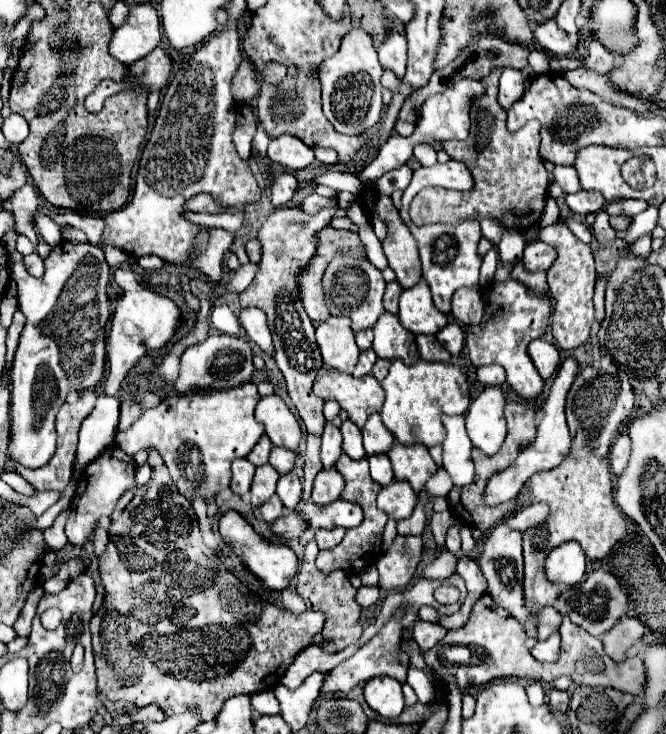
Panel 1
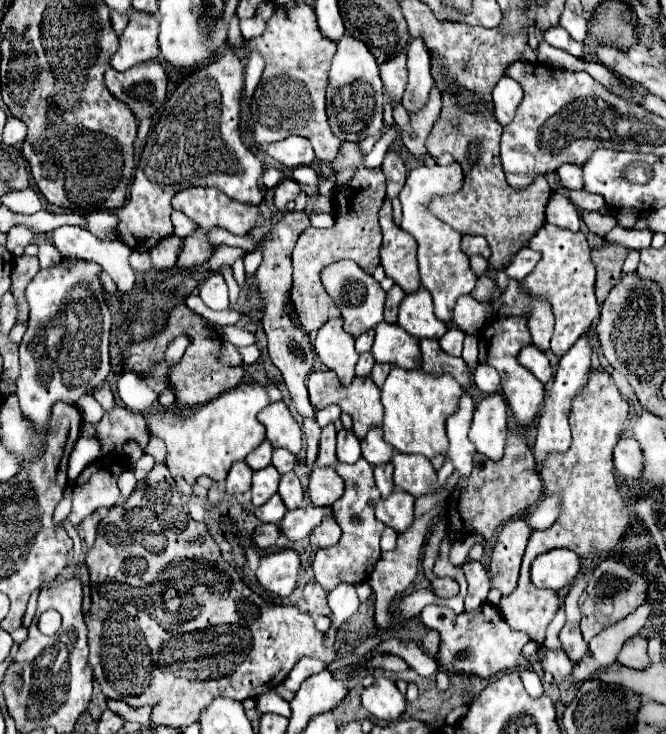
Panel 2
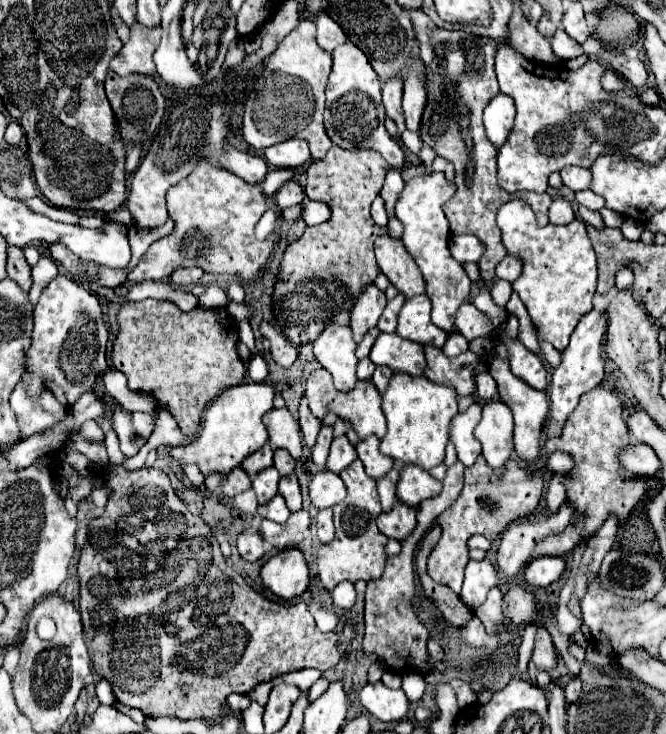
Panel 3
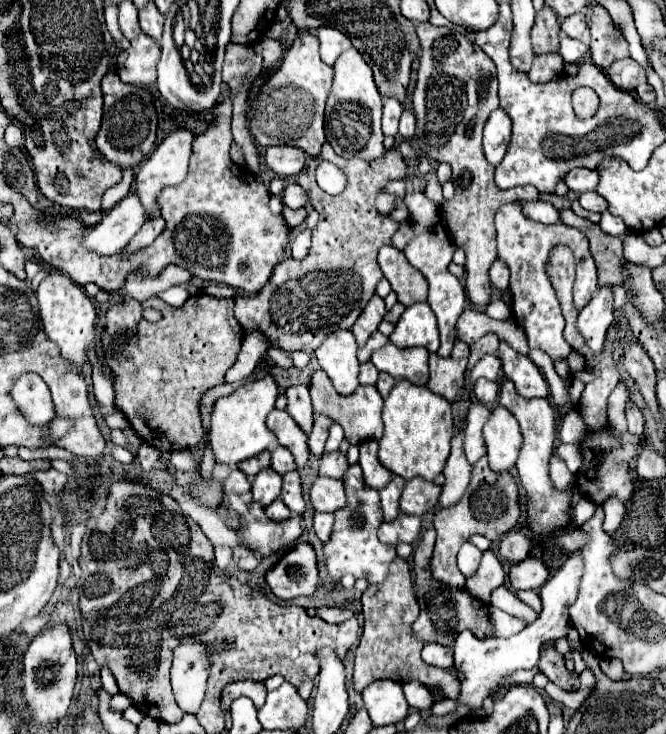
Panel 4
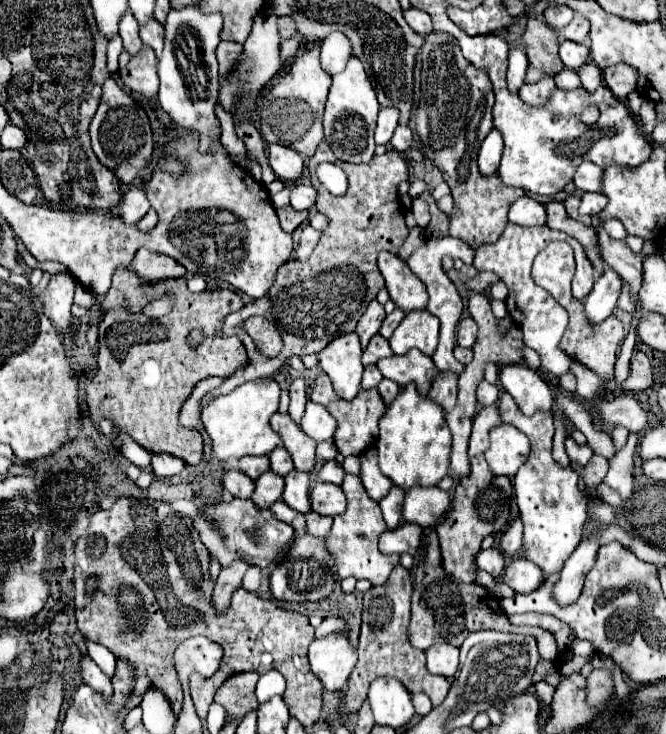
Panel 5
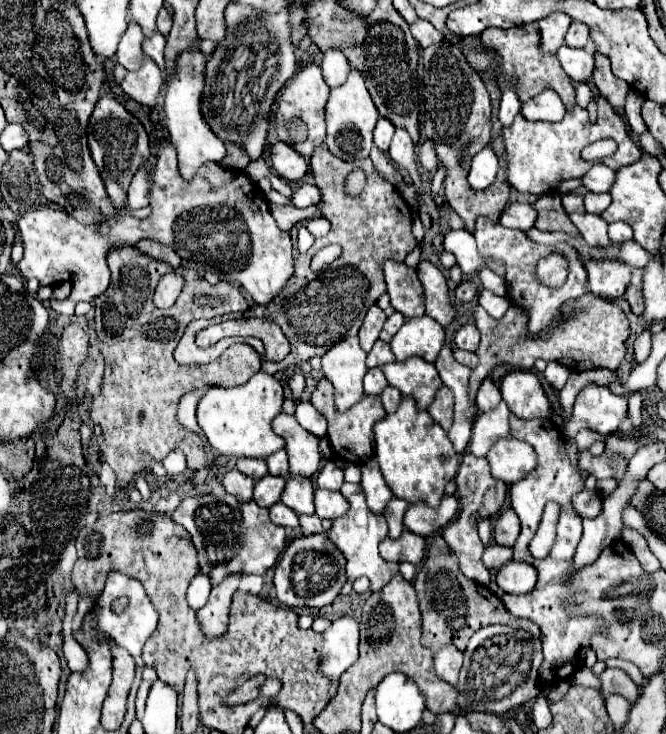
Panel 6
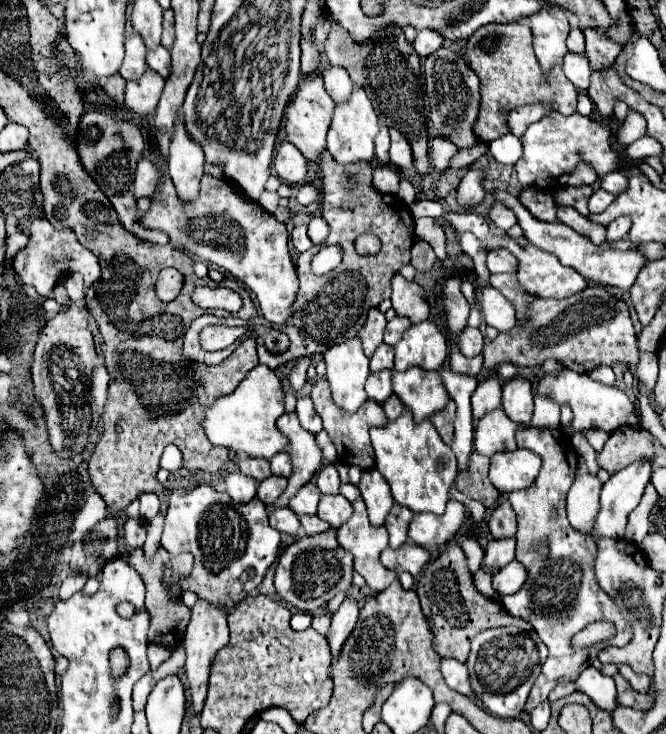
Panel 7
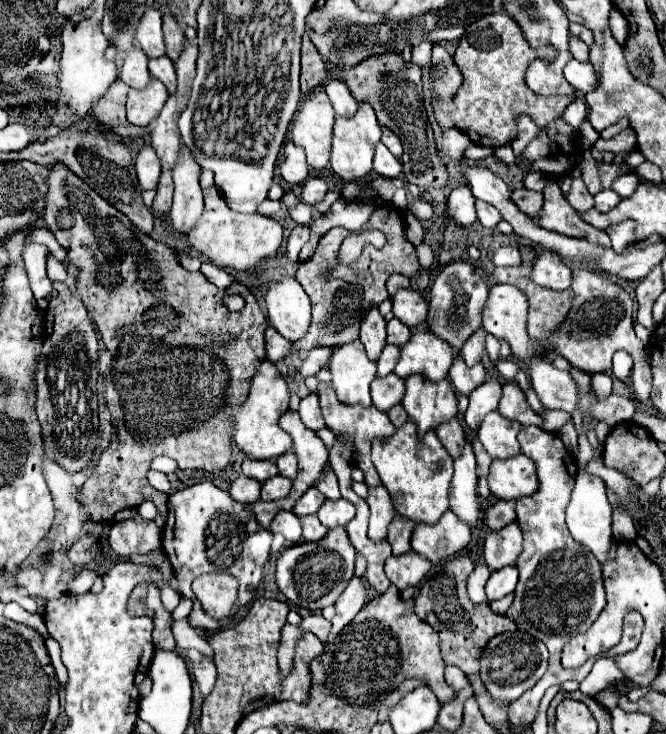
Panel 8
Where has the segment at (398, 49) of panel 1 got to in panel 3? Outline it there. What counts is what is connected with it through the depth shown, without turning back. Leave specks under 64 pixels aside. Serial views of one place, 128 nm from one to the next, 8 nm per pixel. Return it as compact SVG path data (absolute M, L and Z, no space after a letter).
M402 74L390 78L382 84L382 102L386 108L386 116L396 122L398 134L402 134L406 130L404 114L402 114L402 88L404 88Z

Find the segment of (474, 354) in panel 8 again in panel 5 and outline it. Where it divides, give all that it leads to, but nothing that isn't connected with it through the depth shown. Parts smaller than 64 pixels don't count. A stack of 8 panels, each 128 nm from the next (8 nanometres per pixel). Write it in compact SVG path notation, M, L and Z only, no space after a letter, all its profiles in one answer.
M462 318L460 326L457 327L457 345L464 346L464 348L472 348L476 342L476 322L474 318Z

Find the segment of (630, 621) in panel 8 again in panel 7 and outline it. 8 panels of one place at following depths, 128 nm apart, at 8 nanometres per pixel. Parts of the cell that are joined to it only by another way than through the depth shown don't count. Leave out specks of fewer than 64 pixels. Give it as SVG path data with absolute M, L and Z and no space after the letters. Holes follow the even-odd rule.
M536 426L520 428L516 430L516 442L520 448L528 448L540 454L542 458L542 468L534 484L524 490L516 490L508 494L508 500L518 518L516 560L524 564L524 568L528 570L528 580L516 594L502 596L504 608L512 616L530 622L550 652L528 696L526 712L530 712L548 698L548 694L556 684L574 682L578 674L586 668L590 654L586 654L586 648L572 646L574 634L578 634L582 628L586 628L592 622L608 620L616 626L616 636L612 636L612 640L606 640L604 644L626 646L632 638L632 630L622 618L620 608L616 608L614 600L608 598L596 584L592 572L592 564L596 558L596 540L586 532L576 532L576 528L572 528L566 518L566 508L564 508L566 492L572 486L572 480L576 480L577 453L574 454L566 443L561 428L536 428ZM540 540L548 540L550 544L550 554L546 558L538 558L534 554L534 548L538 546Z

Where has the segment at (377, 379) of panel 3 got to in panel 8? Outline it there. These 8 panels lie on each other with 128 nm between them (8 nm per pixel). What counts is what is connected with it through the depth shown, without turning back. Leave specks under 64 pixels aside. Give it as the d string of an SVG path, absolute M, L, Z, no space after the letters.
M396 404L396 406L392 406L392 408L388 410L388 418L392 420L392 424L394 424L396 428L400 428L400 426L408 420L408 414L404 412L402 404Z

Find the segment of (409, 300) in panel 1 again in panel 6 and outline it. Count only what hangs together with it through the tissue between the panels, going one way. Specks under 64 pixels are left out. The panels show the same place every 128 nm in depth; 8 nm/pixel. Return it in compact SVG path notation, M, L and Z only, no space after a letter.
M430 316L406 320L390 342L398 362L404 362L410 356L420 356L426 362L434 362L442 344L444 328Z

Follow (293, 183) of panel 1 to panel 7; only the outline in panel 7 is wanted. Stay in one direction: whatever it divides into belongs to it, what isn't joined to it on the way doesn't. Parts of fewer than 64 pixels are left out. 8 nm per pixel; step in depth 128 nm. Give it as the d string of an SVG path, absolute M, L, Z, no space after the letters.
M304 184L304 186L298 188L296 200L298 200L300 206L308 206L308 204L312 204L312 202L318 200L318 190L312 184Z

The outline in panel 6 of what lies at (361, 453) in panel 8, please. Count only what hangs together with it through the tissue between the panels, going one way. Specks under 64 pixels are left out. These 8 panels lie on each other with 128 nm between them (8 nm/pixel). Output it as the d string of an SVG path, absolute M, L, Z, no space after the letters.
M320 378L316 390L312 392L310 402L314 408L326 416L328 420L328 440L332 450L346 462L354 464L364 464L364 460L374 456L374 438L372 438L372 426L386 416L384 406L380 402L380 396L370 396L366 394L360 402L356 402L348 412L338 412L334 404L334 394L332 394L332 382L328 378Z

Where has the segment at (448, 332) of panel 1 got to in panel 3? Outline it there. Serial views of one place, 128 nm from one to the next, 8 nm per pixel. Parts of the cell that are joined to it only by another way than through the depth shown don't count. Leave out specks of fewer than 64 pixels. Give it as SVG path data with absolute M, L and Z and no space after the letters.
M454 330L454 332L450 332L448 342L444 344L442 350L444 350L446 356L458 356L458 354L468 350L468 340L464 340L464 336L460 336L460 332Z

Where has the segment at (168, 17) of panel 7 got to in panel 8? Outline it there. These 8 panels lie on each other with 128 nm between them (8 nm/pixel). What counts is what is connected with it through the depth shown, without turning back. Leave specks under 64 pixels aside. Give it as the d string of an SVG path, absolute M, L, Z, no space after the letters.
M170 10L162 12L162 28L164 28L164 42L166 42L166 56L172 58L174 62L178 60L182 46L184 46L184 30L178 24L178 20L172 16Z

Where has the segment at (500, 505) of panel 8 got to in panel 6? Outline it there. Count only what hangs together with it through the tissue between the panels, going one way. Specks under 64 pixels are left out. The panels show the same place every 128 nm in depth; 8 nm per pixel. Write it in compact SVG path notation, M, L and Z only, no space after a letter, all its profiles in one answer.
M510 508L496 520L496 524L494 524L494 538L496 538L498 544L504 544L504 546L512 548L512 544L516 542L518 534L520 534L520 518Z

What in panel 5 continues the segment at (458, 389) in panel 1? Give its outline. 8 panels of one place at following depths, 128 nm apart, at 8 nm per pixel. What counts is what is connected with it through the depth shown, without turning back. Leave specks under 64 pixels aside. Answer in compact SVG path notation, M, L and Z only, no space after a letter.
M414 384L404 386L396 400L388 404L386 414L380 418L376 448L382 474L404 490L410 490L414 484L436 486L448 474L450 446L452 434L444 420L444 410L438 404L432 404L432 400L426 396L420 396Z

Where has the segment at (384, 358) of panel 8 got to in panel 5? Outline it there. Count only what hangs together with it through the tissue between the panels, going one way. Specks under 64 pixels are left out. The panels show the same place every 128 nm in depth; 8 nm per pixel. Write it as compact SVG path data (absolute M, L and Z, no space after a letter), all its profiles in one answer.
M376 334L376 336L370 340L370 344L368 344L368 348L364 350L364 354L362 354L362 364L364 364L364 366L376 364L380 358L388 358L388 356L392 356L392 350L390 350L388 340L382 338L380 334Z

